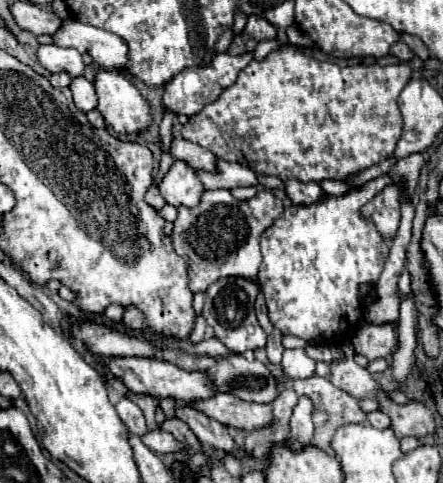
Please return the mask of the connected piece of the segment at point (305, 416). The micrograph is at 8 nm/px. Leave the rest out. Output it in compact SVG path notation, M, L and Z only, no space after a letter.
M300 397L290 419L290 433L286 437L286 445L290 445L290 449L302 449L302 445L312 443L312 433L312 401L308 397Z

